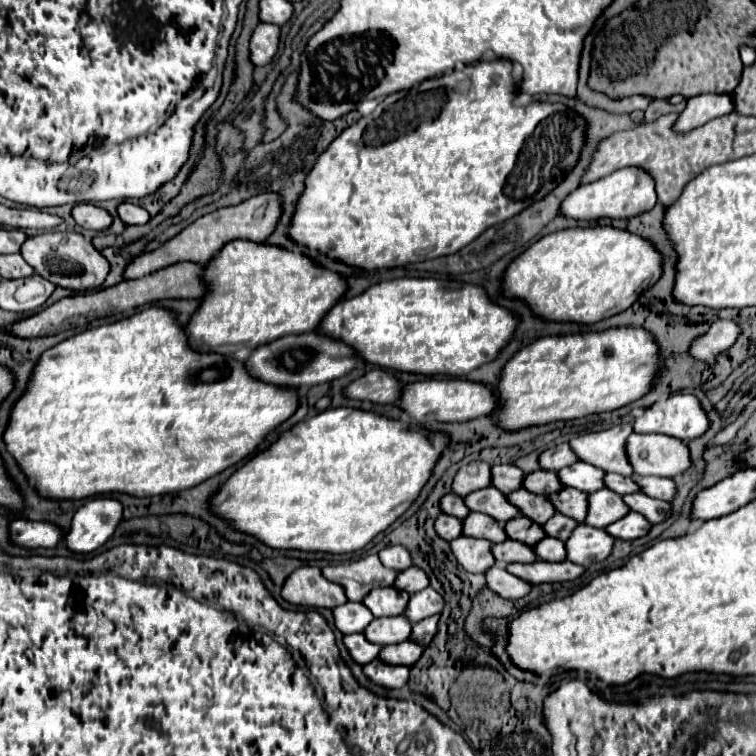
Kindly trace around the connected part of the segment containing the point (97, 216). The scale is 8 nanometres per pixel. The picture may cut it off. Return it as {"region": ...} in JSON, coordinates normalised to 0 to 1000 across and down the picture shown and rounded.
{"region":[[[102,270],[97,272],[94,286],[107,302],[115,302],[115,304],[139,304],[147,299],[147,291],[149,291],[136,275],[126,270]]]}

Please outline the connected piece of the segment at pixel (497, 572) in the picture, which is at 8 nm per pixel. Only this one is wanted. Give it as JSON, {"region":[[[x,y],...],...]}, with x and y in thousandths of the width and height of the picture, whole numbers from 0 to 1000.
{"region":[[[660,746],[649,749],[642,757],[642,770],[644,770],[647,780],[652,780],[655,786],[660,786],[663,791],[671,791],[671,794],[684,794],[702,783],[702,772],[697,772],[694,767],[687,767],[684,762],[671,759],[671,754]]]}

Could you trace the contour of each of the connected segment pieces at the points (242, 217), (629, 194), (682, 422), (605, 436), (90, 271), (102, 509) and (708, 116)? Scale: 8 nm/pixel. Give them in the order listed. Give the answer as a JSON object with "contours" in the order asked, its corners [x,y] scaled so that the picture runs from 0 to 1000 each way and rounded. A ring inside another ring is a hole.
{"contours":[[[[348,257],[348,259],[337,259],[329,262],[313,272],[303,272],[303,275],[290,275],[279,283],[266,286],[263,291],[258,291],[255,296],[250,296],[242,307],[237,307],[234,312],[229,312],[226,317],[216,320],[208,331],[200,333],[189,333],[184,339],[179,339],[163,357],[163,370],[179,370],[179,368],[189,368],[200,360],[208,360],[210,354],[226,352],[231,347],[258,347],[258,349],[269,349],[274,344],[279,344],[284,339],[284,333],[290,333],[300,320],[306,317],[332,317],[332,320],[351,320],[353,312],[361,307],[364,296],[369,291],[369,259],[364,257]]],[[[827,222],[827,225],[806,230],[803,235],[787,238],[782,243],[774,243],[758,251],[755,259],[745,265],[739,283],[758,291],[776,291],[776,294],[795,291],[795,288],[824,291],[824,288],[837,288],[848,280],[861,278],[866,267],[869,267],[866,241],[861,241],[861,233],[853,233],[853,228],[845,228],[845,222]]],[[[896,521],[866,534],[861,534],[848,553],[840,553],[837,571],[845,574],[869,571],[909,585],[927,577],[938,566],[935,548],[925,537],[925,529],[919,524]]],[[[819,561],[806,569],[763,577],[753,585],[753,593],[755,598],[761,598],[761,603],[769,611],[784,614],[798,624],[837,630],[835,614],[829,614],[829,603],[824,598],[824,587],[832,574],[835,574],[835,563]]],[[[60,307],[38,312],[28,325],[28,339],[46,357],[46,362],[97,386],[128,384],[144,360],[144,347],[134,339],[134,333],[123,328],[120,320],[115,320],[102,307]]],[[[147,659],[115,661],[97,683],[86,722],[97,733],[118,733],[134,725],[152,704],[160,688],[160,667]]],[[[927,124],[927,127],[909,132],[909,143],[898,151],[898,159],[893,159],[890,172],[906,177],[970,146],[972,143],[970,143],[970,132],[964,124]]]]}

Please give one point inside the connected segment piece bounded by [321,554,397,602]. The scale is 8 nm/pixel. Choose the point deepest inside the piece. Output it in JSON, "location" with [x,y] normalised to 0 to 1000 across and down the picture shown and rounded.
{"location":[474,765]}

